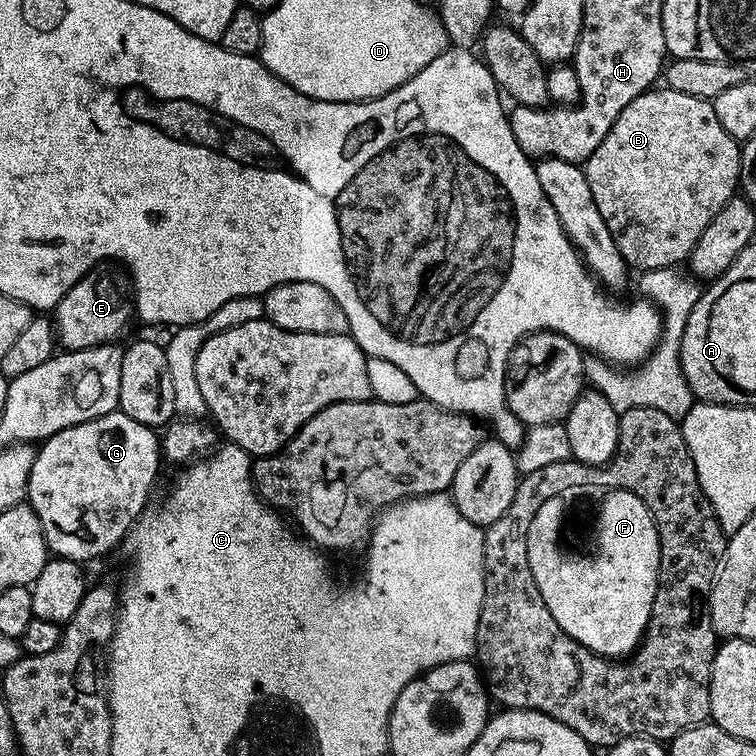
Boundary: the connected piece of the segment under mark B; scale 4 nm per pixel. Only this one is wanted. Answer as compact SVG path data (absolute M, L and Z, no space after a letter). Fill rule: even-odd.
M666 86L643 92L641 96L634 98L634 102L630 102L630 106L626 106L626 110L618 114L618 122L610 126L610 134L602 138L598 150L594 150L594 154L590 154L590 158L582 165L586 182L590 182L590 194L594 194L594 206L598 206L598 214L602 214L602 222L606 222L606 230L610 230L625 262L633 269L638 268L637 270L676 268L683 265L692 255L698 238L702 238L702 230L706 230L706 226L710 226L718 210L722 210L722 206L726 206L726 202L737 195L740 183L740 150L741 145L738 141L726 134L722 122L718 122L718 114L714 114L714 106L710 100L694 98L690 94L678 94Z

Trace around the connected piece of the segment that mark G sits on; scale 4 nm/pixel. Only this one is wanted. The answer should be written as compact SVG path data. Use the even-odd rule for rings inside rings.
M119 410L58 430L58 434L43 441L30 470L26 503L41 522L49 553L62 560L81 562L106 555L120 539L123 541L131 533L140 519L140 513L149 503L148 495L152 492L160 464L162 444L157 433Z

